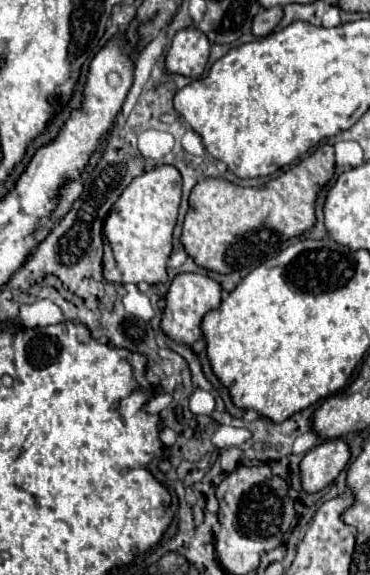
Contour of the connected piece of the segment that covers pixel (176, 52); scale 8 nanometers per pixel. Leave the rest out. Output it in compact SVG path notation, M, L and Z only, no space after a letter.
M181 29L171 43L167 53L167 71L181 73L189 77L199 77L207 65L209 39L197 29Z

